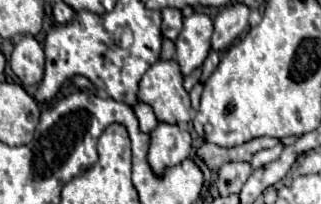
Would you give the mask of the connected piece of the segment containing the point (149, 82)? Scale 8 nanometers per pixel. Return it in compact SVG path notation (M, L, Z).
M157 61L139 81L137 97L153 107L159 123L185 125L191 121L189 93L183 89L183 75L175 61Z

